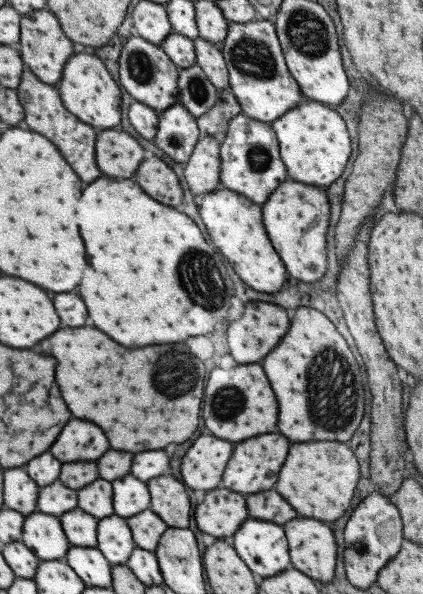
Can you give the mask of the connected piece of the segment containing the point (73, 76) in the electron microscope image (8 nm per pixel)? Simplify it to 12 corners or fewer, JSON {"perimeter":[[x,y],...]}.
{"perimeter":[[74,52],[59,98],[93,128],[121,116],[119,87],[95,56]]}

